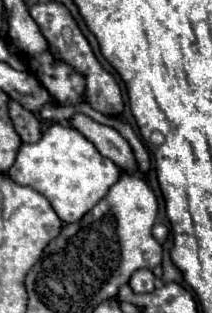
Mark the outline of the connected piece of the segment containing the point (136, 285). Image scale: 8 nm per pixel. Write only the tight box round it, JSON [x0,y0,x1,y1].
[130,270,154,292]

